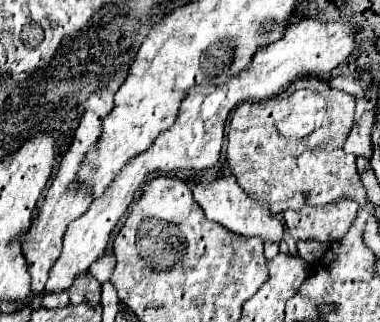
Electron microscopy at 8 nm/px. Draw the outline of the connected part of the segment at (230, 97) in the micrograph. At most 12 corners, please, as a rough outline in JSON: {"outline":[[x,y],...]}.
{"outline":[[302,19],[228,83],[192,87],[178,119],[70,223],[44,291],[106,253],[148,179],[220,161],[244,101],[326,77],[352,23]]}

